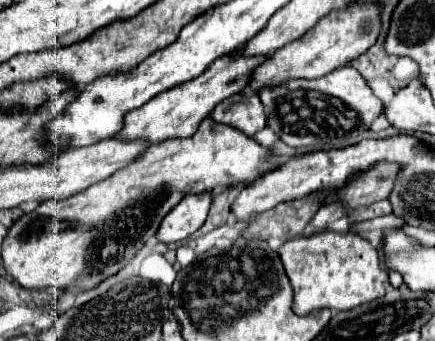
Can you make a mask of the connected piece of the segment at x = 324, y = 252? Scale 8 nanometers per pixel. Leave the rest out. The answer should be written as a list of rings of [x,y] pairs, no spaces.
[[[324,231],[312,237],[296,237],[286,241],[278,255],[294,289],[292,311],[296,315],[308,315],[324,307],[348,311],[382,297],[391,286],[388,273],[380,269],[378,249],[356,233]]]

